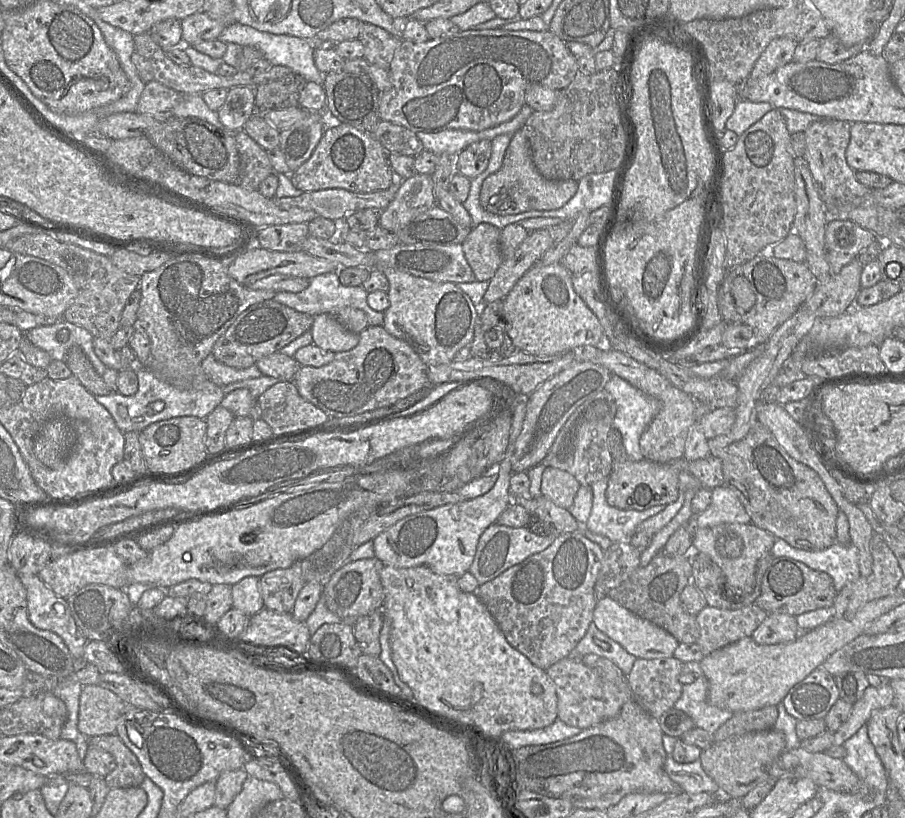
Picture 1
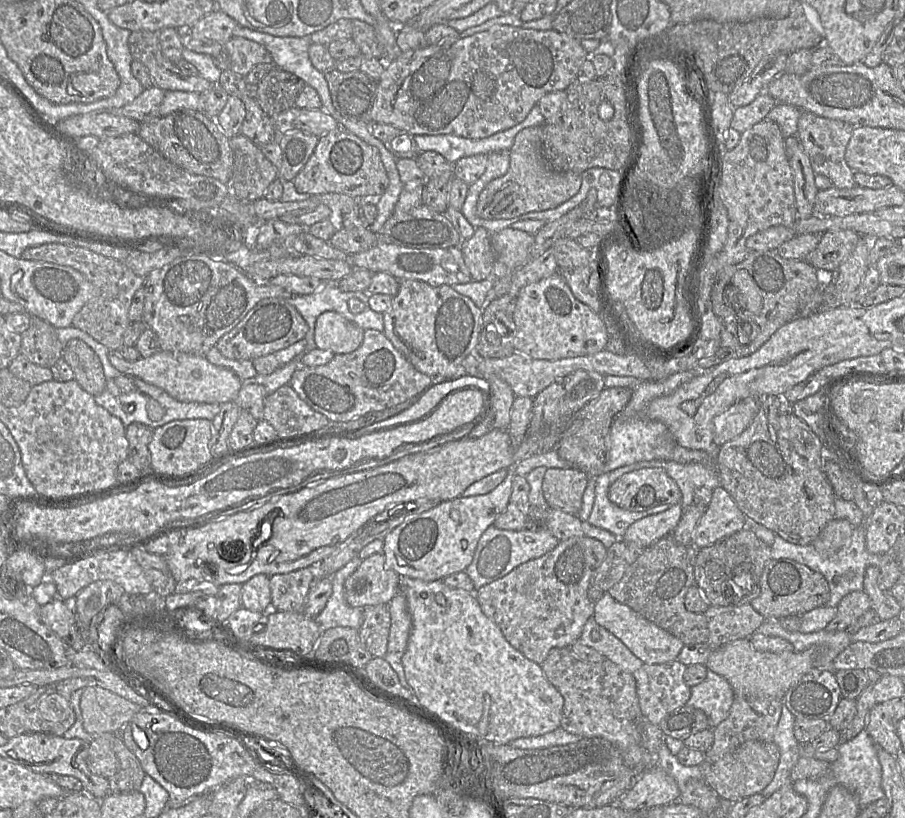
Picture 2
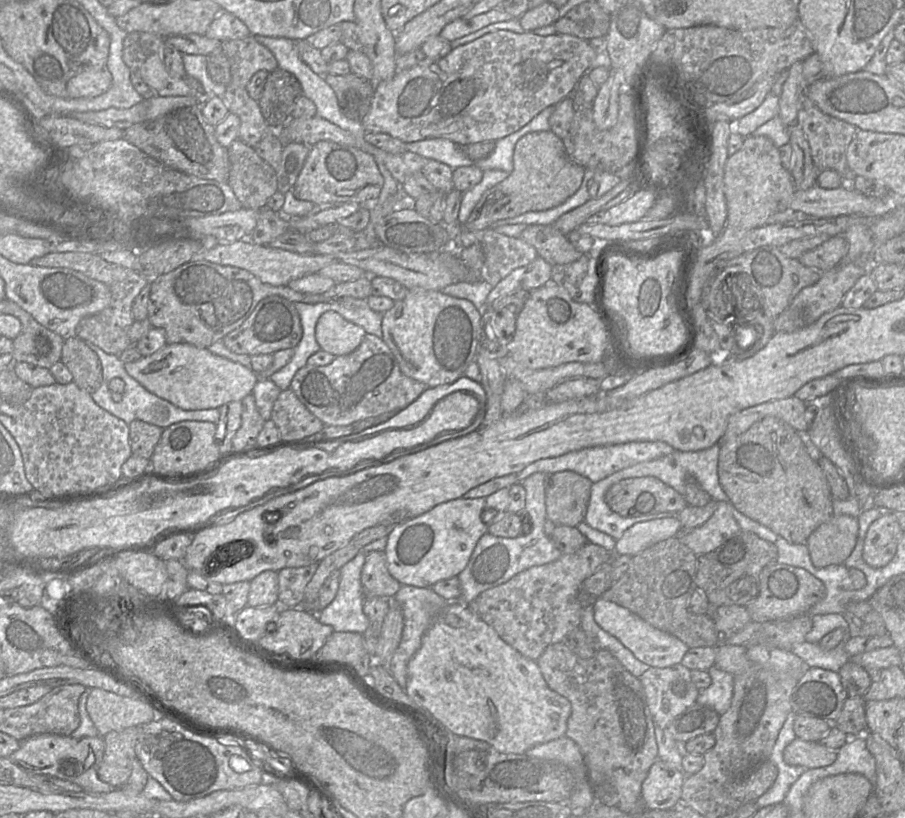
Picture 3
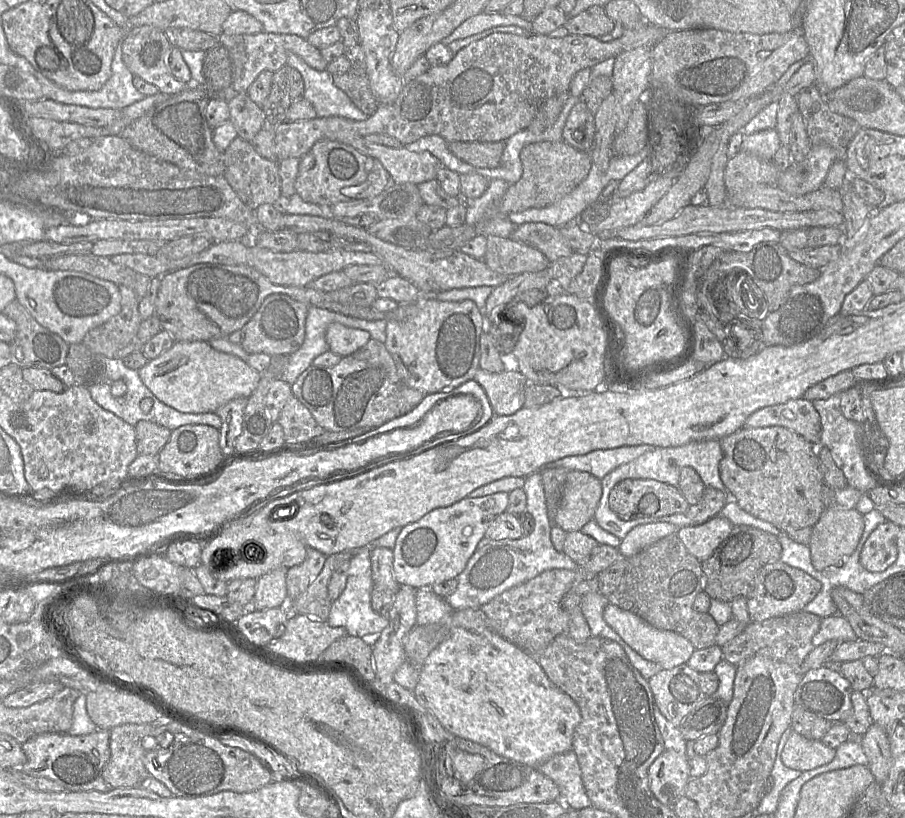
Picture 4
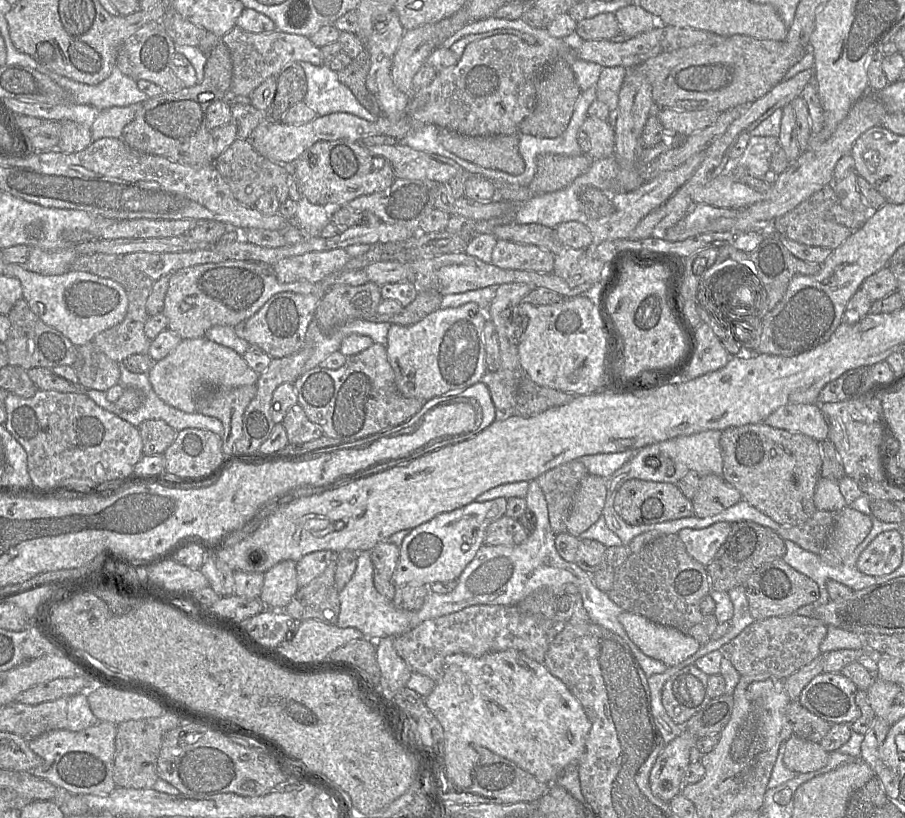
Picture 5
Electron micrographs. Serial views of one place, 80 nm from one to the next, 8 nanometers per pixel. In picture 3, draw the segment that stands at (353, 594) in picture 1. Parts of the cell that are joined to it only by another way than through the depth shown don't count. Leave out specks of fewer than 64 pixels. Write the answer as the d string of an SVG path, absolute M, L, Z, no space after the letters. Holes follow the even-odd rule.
M384 552L366 554L361 571L365 597L393 598L402 586L388 571Z

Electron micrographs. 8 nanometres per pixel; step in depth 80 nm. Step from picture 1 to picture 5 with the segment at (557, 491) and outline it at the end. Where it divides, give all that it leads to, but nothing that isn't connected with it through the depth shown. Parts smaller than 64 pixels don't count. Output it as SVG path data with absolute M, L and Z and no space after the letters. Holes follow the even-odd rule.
M588 474L581 480L567 520L569 534L579 537L602 516L606 479Z

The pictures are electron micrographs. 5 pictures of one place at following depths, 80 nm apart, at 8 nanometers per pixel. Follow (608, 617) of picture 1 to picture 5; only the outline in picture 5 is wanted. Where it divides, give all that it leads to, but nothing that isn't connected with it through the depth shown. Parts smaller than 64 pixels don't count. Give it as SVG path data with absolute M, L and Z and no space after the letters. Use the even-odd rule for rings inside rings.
M622 611L618 616L630 639L647 656L673 667L695 654L700 643L679 630Z

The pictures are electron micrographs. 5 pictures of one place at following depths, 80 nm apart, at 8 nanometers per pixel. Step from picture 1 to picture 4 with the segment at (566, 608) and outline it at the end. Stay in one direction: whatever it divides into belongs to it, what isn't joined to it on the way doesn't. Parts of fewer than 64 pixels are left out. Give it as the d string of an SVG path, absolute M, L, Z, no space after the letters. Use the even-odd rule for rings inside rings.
M599 544L587 563L578 565L574 570L551 569L536 577L510 588L480 607L490 621L490 628L505 640L528 652L539 655L560 634L567 633L570 614L561 607L563 596L571 588L610 567L623 556L618 548Z

